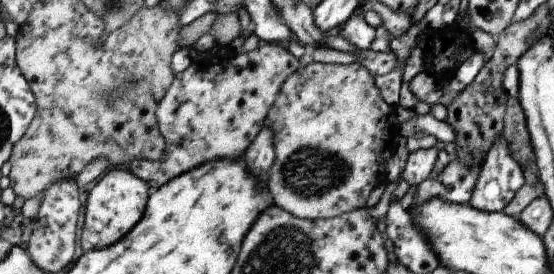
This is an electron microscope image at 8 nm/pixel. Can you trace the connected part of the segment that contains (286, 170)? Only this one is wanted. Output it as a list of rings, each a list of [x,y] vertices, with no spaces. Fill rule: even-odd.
[[[313,61],[288,76],[264,120],[274,134],[275,159],[266,180],[273,203],[304,220],[340,216],[365,206],[368,195],[386,180],[386,162],[396,154],[402,123],[396,106],[389,105],[362,64]]]

